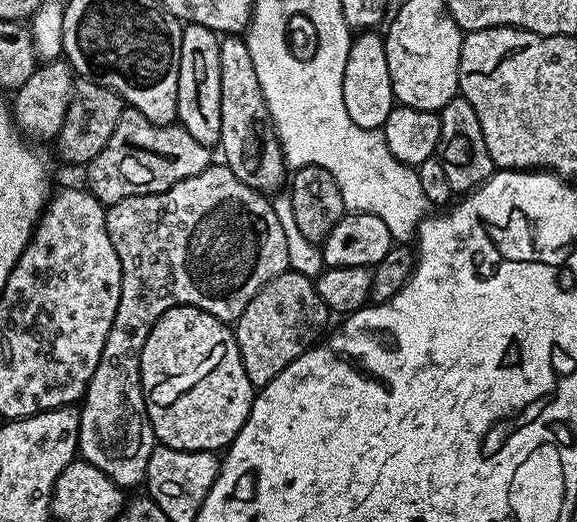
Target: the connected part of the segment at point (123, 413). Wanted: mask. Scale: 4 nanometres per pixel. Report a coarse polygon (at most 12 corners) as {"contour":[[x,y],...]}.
{"contour":[[226,165],[106,211],[120,300],[79,458],[117,487],[158,445],[140,384],[171,307],[239,319],[289,270]]}

